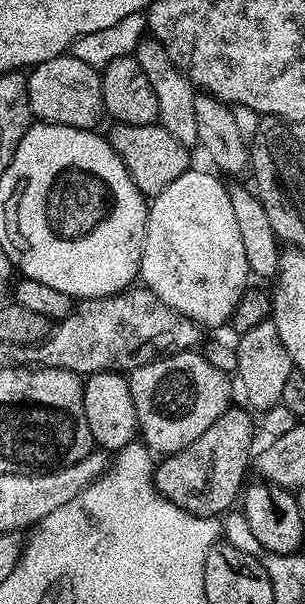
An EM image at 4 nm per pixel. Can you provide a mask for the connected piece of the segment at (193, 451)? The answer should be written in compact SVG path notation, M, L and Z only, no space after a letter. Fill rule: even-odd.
M229 405L228 410L222 412L222 416L218 416L218 420L214 420L214 424L210 424L210 428L206 428L206 432L202 432L202 436L198 436L198 440L194 440L194 444L161 457L154 470L157 490L164 497L181 506L182 509L198 515L199 518L214 518L231 511L235 507L232 505L235 502L237 505L238 499L241 497L242 487L245 485L244 473L250 470L250 459L254 454L251 418L253 415L243 405L240 405L241 407L236 405Z

